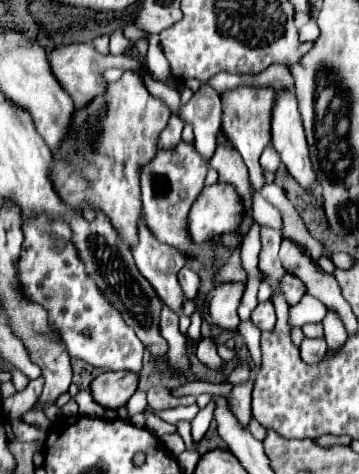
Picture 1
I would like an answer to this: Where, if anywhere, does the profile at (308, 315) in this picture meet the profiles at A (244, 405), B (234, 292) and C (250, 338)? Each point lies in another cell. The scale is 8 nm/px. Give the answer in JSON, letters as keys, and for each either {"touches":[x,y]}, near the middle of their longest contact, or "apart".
{"A":"apart","B":"apart","C":"apart"}

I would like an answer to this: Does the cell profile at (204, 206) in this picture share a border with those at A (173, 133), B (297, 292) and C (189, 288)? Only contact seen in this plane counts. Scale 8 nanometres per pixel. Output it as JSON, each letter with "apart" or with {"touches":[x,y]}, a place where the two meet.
{"A":"apart","B":"apart","C":"apart"}

